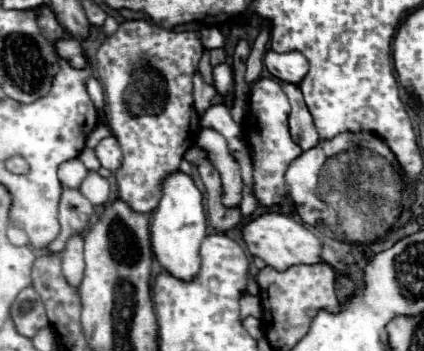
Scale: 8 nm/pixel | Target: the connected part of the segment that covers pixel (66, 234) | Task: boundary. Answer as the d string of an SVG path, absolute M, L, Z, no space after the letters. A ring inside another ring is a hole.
M64 189L62 199L60 199L60 225L62 231L58 235L58 239L54 239L54 243L48 245L50 253L60 253L66 245L66 241L74 235L74 233L84 233L88 229L88 221L90 215L94 213L92 203L78 191L78 189Z

